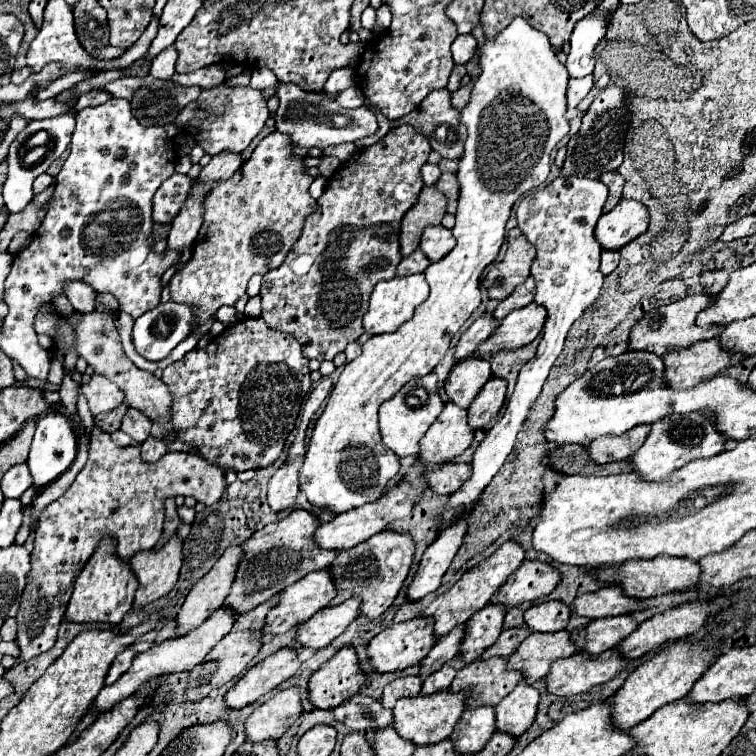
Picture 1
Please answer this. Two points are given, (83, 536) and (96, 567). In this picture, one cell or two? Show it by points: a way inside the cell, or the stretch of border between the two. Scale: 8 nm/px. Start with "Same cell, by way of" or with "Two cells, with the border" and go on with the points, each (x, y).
Two cells, with the border (71, 598), (77, 576), (83, 571), (87, 560), (91, 559), (101, 540), (111, 537), (115, 543), (114, 551), (116, 555), (123, 562), (129, 563)

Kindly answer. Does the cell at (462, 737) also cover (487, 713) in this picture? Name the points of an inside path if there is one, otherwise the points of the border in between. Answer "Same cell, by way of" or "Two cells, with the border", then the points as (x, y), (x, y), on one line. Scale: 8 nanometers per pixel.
Same cell, by way of (474, 733)

